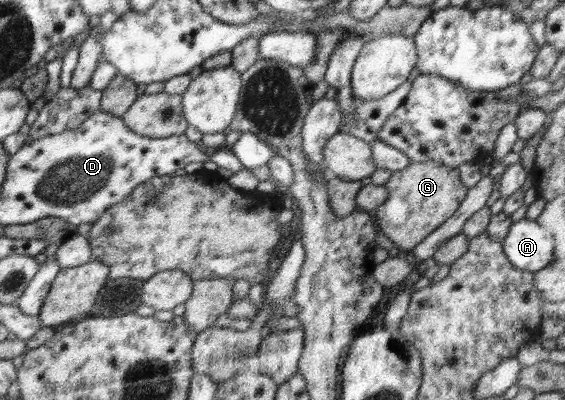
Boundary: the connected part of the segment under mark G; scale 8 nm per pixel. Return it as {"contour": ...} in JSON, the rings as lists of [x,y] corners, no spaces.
{"contour":[[[427,160],[426,162],[410,161],[409,165],[402,170],[393,172],[388,182],[385,183],[388,191],[388,200],[376,209],[374,217],[378,230],[389,240],[392,240],[393,246],[399,248],[400,252],[410,252],[413,248],[426,238],[437,226],[448,220],[460,207],[460,204],[467,196],[468,187],[460,181],[458,169]]]}

